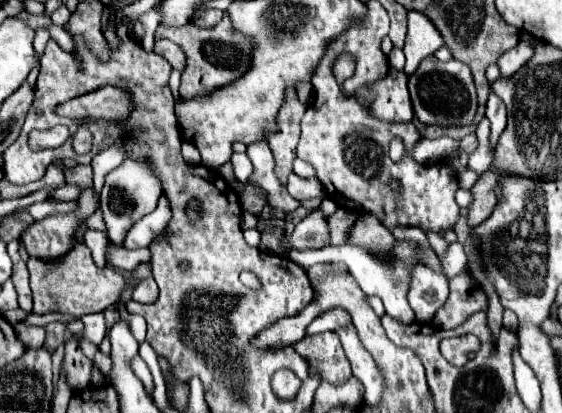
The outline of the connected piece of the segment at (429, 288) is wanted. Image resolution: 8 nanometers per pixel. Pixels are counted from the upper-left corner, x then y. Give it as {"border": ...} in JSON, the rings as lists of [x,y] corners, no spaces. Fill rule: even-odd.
{"border":[[[418,268],[414,272],[414,284],[410,286],[410,306],[418,322],[430,322],[438,308],[446,302],[446,276],[430,268]]]}

